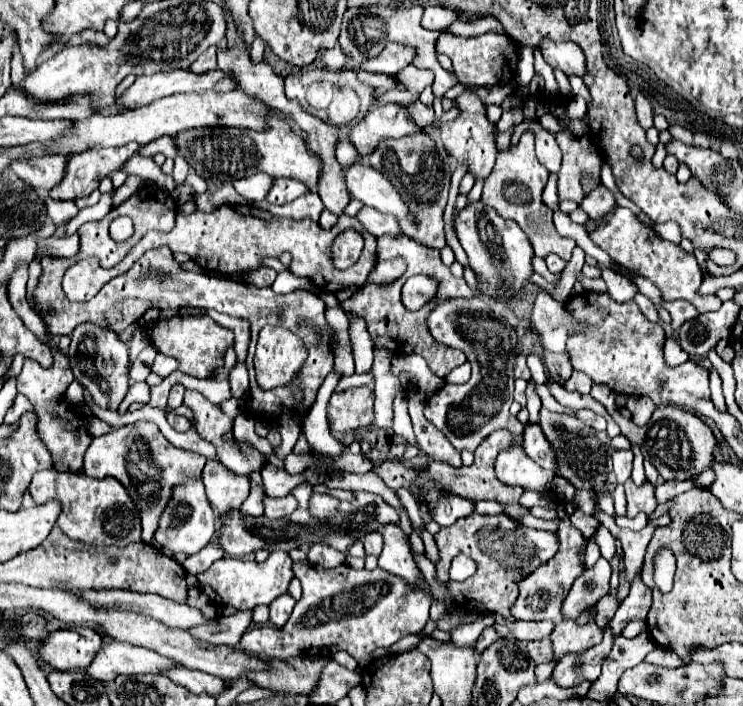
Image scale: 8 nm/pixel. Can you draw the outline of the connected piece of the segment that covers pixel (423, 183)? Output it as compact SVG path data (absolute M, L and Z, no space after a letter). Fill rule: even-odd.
M419 131L415 135L405 135L401 139L383 139L377 145L377 151L369 153L371 167L381 171L399 189L401 197L405 199L409 209L419 219L417 225L411 219L399 221L401 231L409 239L413 239L417 243L425 243L425 247L433 247L433 249L443 249L445 247L443 211L445 211L445 205L447 205L453 161L455 159L443 147L439 151L433 137L427 135L425 131Z

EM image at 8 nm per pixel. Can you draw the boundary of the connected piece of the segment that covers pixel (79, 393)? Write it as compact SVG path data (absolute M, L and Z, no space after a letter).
M73 381L73 383L69 385L69 389L65 391L65 399L67 399L69 403L73 403L73 405L81 405L81 403L83 403L83 391L85 391L85 389L81 389L81 383Z

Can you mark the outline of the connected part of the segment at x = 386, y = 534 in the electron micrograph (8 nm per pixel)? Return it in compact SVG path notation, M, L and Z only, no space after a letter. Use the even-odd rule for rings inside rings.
M395 523L383 527L381 535L383 535L383 551L379 555L379 567L413 583L419 577L419 571L413 561L413 553L409 549L409 537Z

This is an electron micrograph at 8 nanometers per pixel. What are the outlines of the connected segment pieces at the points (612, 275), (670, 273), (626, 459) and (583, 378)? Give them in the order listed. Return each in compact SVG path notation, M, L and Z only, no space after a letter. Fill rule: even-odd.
M603 269L603 281L607 283L607 293L617 301L629 301L637 293L637 285L629 281L623 273L617 273L613 269Z
M617 207L613 212L607 225L602 225L599 229L589 233L591 241L597 247L607 251L619 265L623 265L631 273L651 279L659 287L663 301L687 299L699 309L699 313L717 311L721 307L723 301L717 295L699 295L703 273L693 253L683 251L679 245L671 241L663 241L651 227L643 225L629 209Z
M615 451L613 453L613 473L615 473L617 483L625 483L629 479L631 463L633 463L631 451Z
M575 371L573 375L571 375L571 379L569 381L565 381L565 389L567 391L579 391L579 393L583 393L583 395L587 395L589 391L591 391L593 385L593 381L585 375L585 373L579 373L579 371Z

